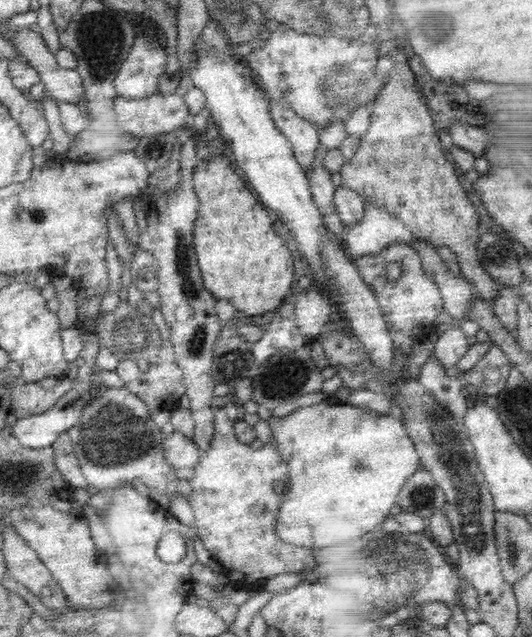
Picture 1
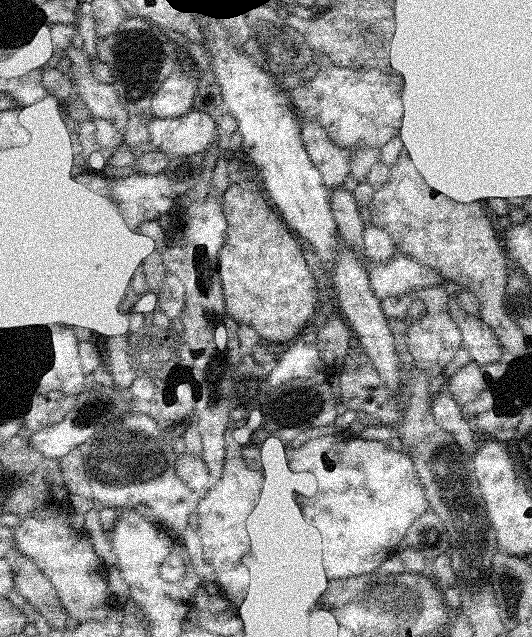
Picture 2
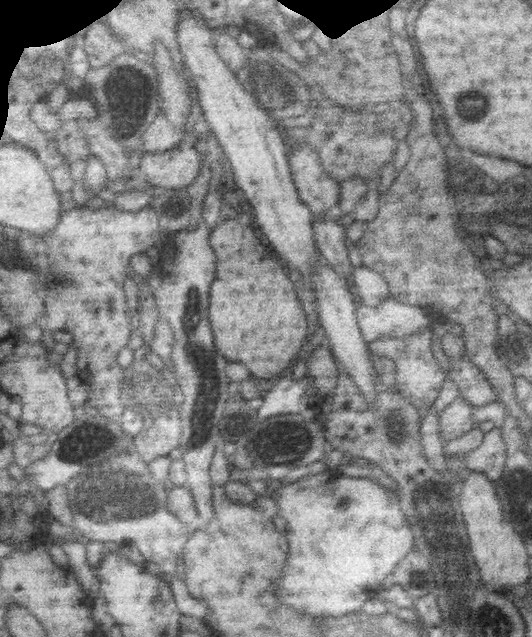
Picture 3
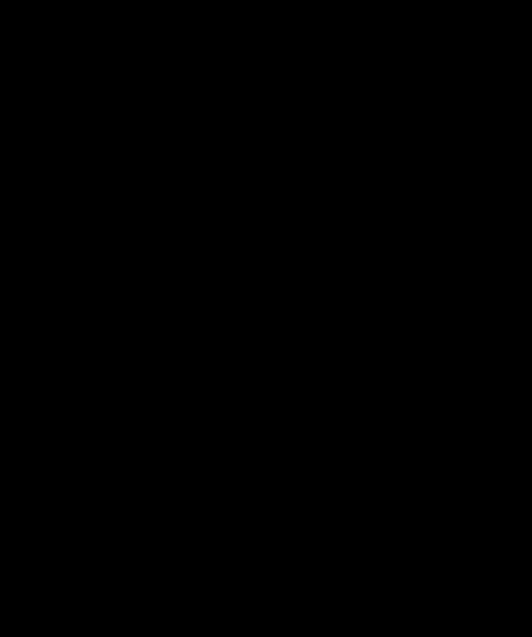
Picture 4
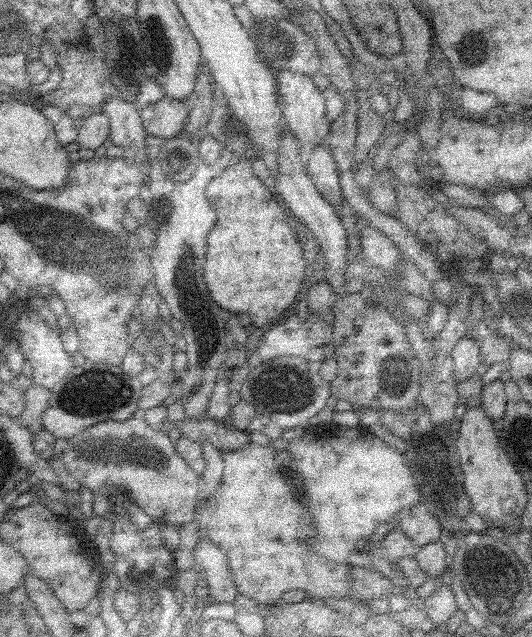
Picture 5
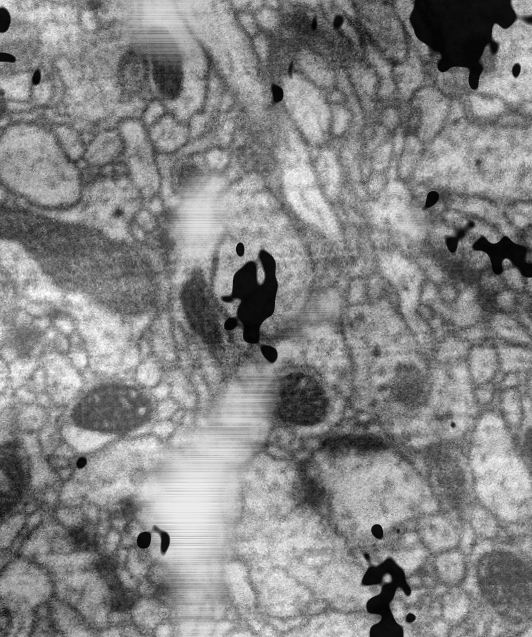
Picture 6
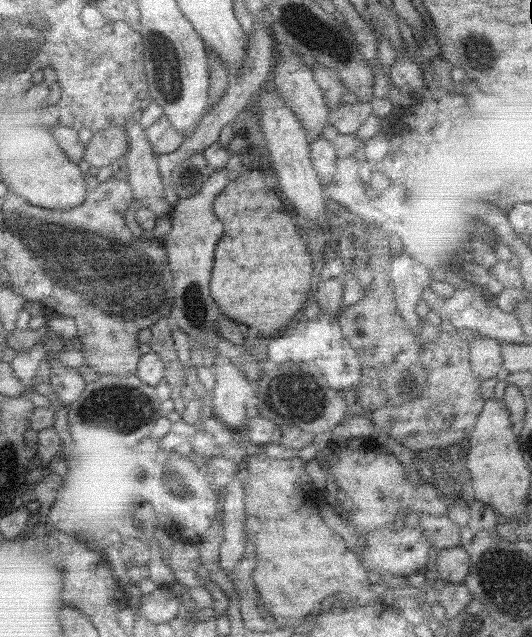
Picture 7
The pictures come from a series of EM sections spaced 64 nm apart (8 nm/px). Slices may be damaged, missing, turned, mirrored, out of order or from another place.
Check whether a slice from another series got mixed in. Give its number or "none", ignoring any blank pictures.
none

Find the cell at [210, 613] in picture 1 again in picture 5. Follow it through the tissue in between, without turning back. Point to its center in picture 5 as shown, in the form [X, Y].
[223, 636]

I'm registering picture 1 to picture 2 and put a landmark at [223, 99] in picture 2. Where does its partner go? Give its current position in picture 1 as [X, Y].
[186, 75]

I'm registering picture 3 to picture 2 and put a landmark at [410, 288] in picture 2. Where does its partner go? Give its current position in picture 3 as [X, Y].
[399, 327]

